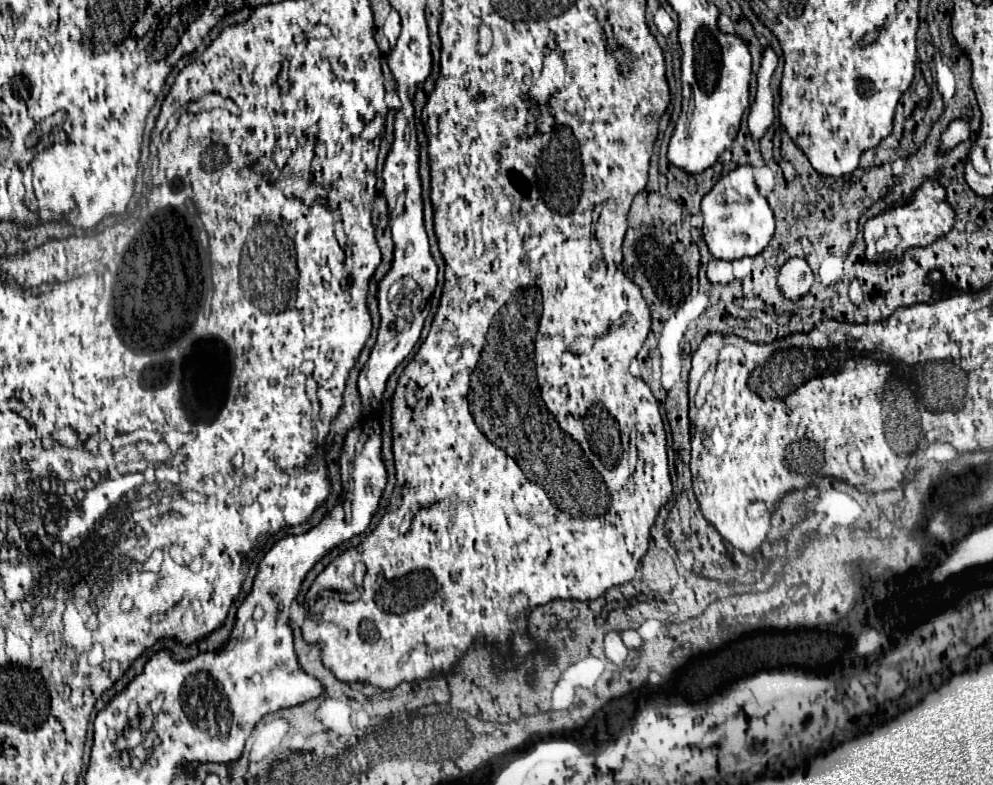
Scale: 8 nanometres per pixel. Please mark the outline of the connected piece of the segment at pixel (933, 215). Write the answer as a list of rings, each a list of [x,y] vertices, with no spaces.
[[[932,176],[928,178],[916,192],[914,192],[914,198],[910,204],[902,206],[902,208],[894,208],[882,216],[876,216],[872,220],[866,222],[864,226],[864,238],[866,238],[866,252],[876,252],[876,242],[884,236],[884,232],[888,228],[896,228],[898,234],[900,234],[900,244],[897,245],[894,251],[894,257],[904,253],[906,248],[910,246],[928,246],[932,240],[944,236],[950,232],[954,224],[954,212],[952,208],[948,206],[946,202],[946,196],[944,196],[944,188],[940,188],[938,184],[938,178]]]

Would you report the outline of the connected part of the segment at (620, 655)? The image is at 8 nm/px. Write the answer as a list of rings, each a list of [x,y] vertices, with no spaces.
[[[608,632],[606,634],[606,638],[604,638],[604,650],[606,650],[606,656],[614,664],[624,664],[626,656],[628,656],[628,648],[624,646],[620,634],[616,634],[616,632]]]

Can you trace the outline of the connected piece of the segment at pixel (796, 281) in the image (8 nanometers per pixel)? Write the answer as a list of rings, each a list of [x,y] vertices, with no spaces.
[[[788,258],[786,264],[780,268],[778,286],[784,296],[790,300],[798,300],[800,296],[808,294],[814,282],[814,274],[804,258]]]

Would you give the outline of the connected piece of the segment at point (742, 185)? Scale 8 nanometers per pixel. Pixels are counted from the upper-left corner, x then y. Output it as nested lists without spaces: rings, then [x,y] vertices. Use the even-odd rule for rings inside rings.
[[[750,164],[734,168],[730,174],[720,178],[716,186],[702,200],[704,218],[704,240],[710,254],[720,260],[740,260],[744,256],[760,254],[774,234],[774,214],[768,202],[760,196],[754,182],[754,168]]]

